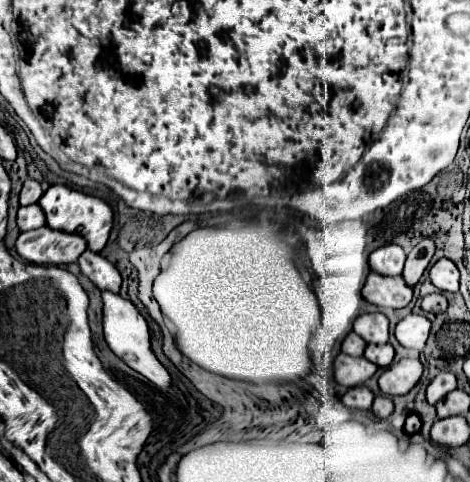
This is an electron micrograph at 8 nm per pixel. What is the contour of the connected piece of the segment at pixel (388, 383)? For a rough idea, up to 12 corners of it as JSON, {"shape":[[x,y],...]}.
{"shape":[[401,359],[379,377],[387,395],[407,395],[421,379],[419,359]]}

